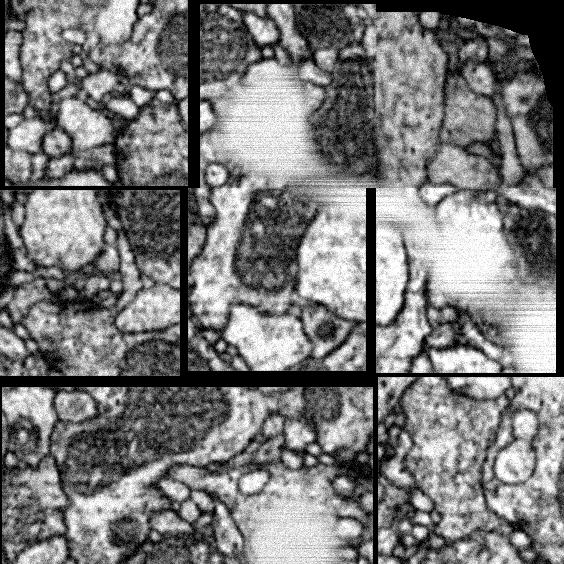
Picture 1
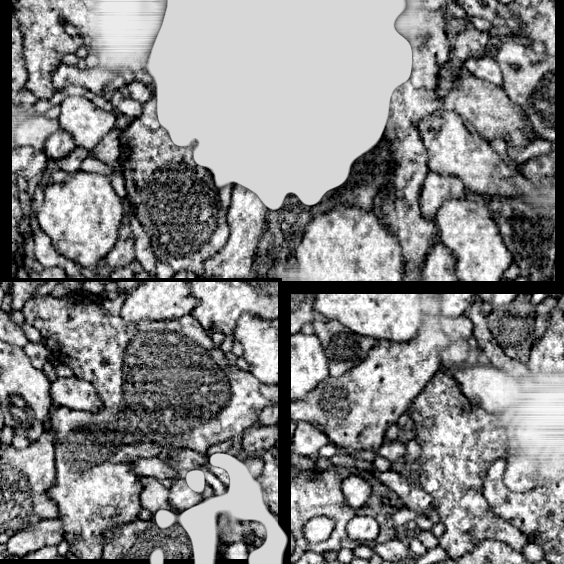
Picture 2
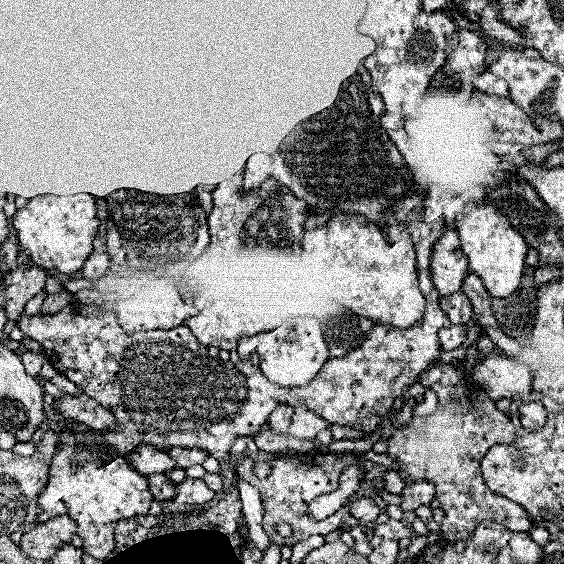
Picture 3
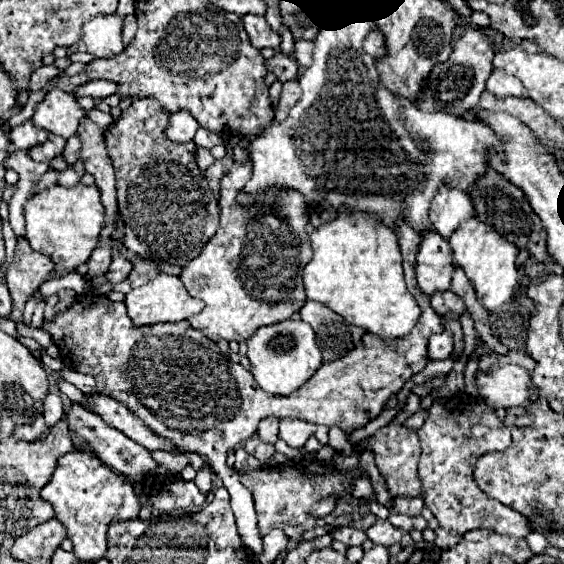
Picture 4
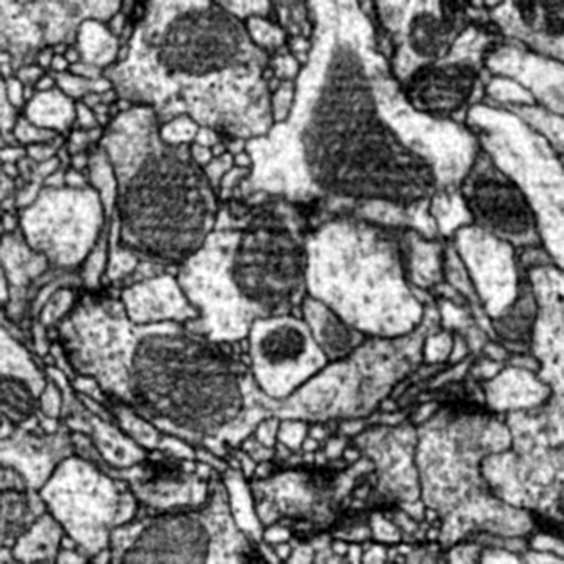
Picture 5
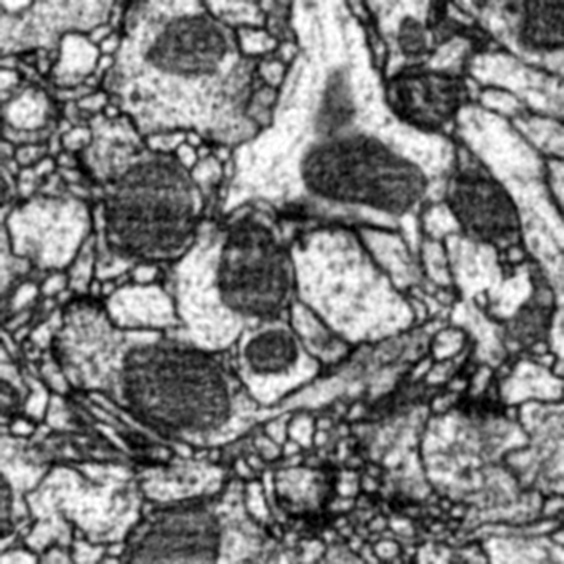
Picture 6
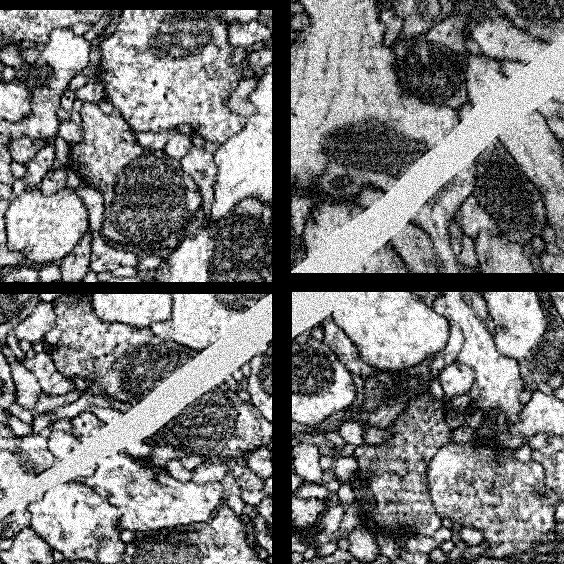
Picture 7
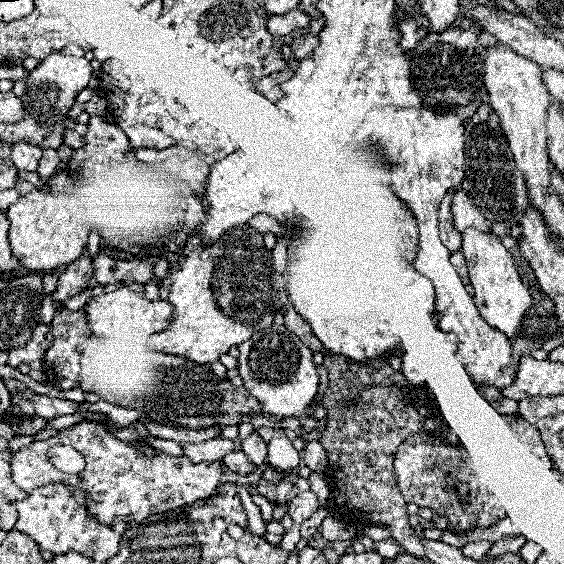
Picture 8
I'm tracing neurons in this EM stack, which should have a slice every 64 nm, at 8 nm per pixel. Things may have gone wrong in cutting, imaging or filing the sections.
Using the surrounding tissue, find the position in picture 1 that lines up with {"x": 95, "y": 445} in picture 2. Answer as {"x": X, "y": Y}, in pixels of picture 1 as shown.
{"x": 101, "y": 461}

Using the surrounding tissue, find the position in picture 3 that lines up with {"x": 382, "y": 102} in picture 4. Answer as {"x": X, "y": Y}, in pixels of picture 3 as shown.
{"x": 373, "y": 108}

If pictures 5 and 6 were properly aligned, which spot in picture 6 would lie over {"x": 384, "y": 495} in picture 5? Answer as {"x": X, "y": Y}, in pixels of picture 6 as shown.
{"x": 396, "y": 489}

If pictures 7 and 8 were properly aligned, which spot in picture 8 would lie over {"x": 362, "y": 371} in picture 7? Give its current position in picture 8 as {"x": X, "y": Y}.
{"x": 324, "y": 356}

